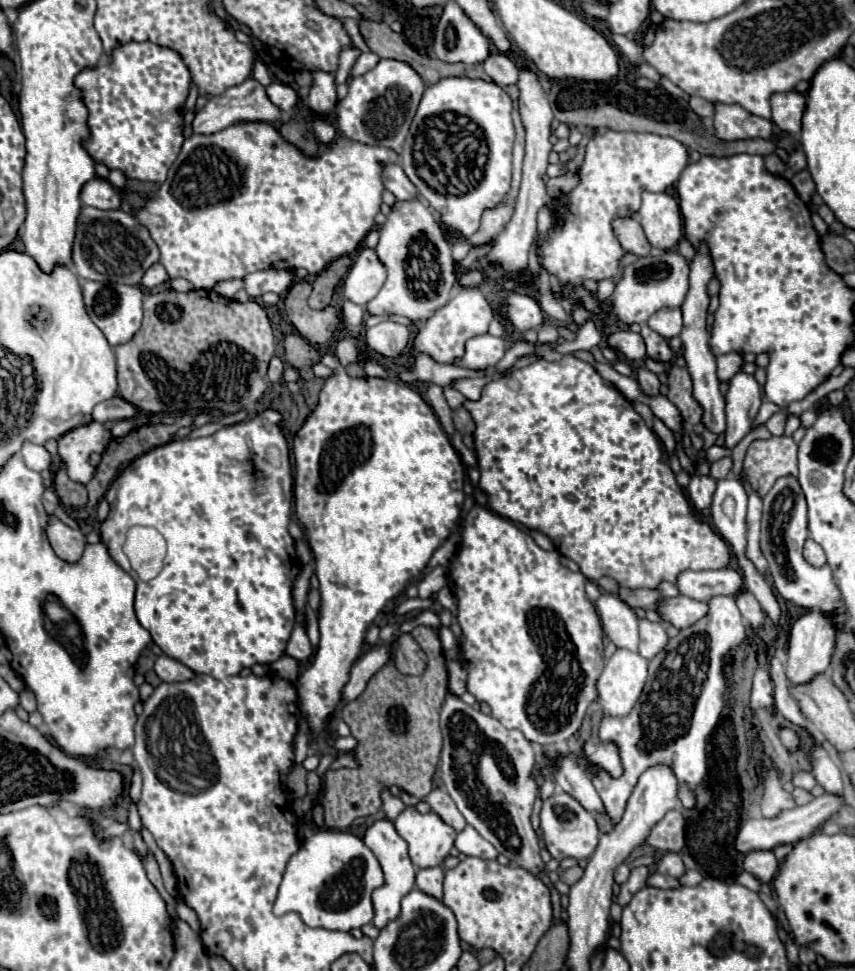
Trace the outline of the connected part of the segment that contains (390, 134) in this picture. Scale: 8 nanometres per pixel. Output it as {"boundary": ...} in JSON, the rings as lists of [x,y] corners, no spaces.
{"boundary":[[[379,59],[371,71],[349,81],[347,97],[337,103],[337,125],[341,127],[341,133],[353,141],[365,145],[383,145],[399,153],[423,91],[425,83],[409,63]]]}

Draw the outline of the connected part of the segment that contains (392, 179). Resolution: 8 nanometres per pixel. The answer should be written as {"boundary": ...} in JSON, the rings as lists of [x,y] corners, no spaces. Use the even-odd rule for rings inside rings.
{"boundary":[[[387,165],[387,167],[385,167],[383,185],[385,185],[399,201],[421,199],[417,187],[409,181],[409,177],[405,177],[405,173],[403,173],[403,169],[401,169],[399,165]]]}

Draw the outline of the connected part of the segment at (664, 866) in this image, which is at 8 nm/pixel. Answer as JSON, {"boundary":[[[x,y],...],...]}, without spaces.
{"boundary":[[[665,853],[657,861],[657,871],[663,873],[663,875],[669,875],[669,877],[679,879],[685,873],[685,867],[683,867],[683,861],[681,861],[681,857],[677,853]]]}

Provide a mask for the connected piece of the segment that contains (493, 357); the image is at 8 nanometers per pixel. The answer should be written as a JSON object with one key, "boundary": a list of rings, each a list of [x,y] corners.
{"boundary":[[[485,333],[467,341],[467,351],[461,359],[457,359],[457,365],[469,369],[485,369],[497,365],[497,361],[501,361],[503,355],[505,355],[505,339]]]}

